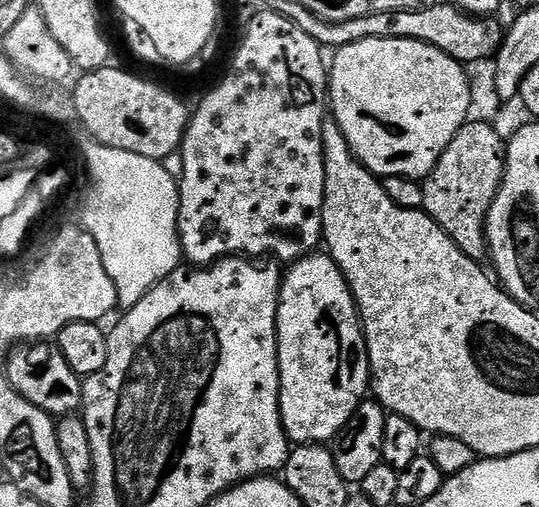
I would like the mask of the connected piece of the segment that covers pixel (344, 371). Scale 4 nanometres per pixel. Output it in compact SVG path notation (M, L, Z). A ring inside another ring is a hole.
M327 252L309 253L308 256L301 257L299 261L291 262L283 270L280 282L280 298L278 299L278 315L276 316L276 342L278 343L276 358L280 364L280 418L282 419L284 434L288 436L289 442L296 445L331 442L332 438L338 435L338 431L342 431L342 427L346 427L350 415L354 415L360 402L369 396L372 368L368 366L368 348L364 342L364 326L360 323L360 312L356 309L356 300L352 297L348 281L342 275L340 268L337 267L336 260Z

